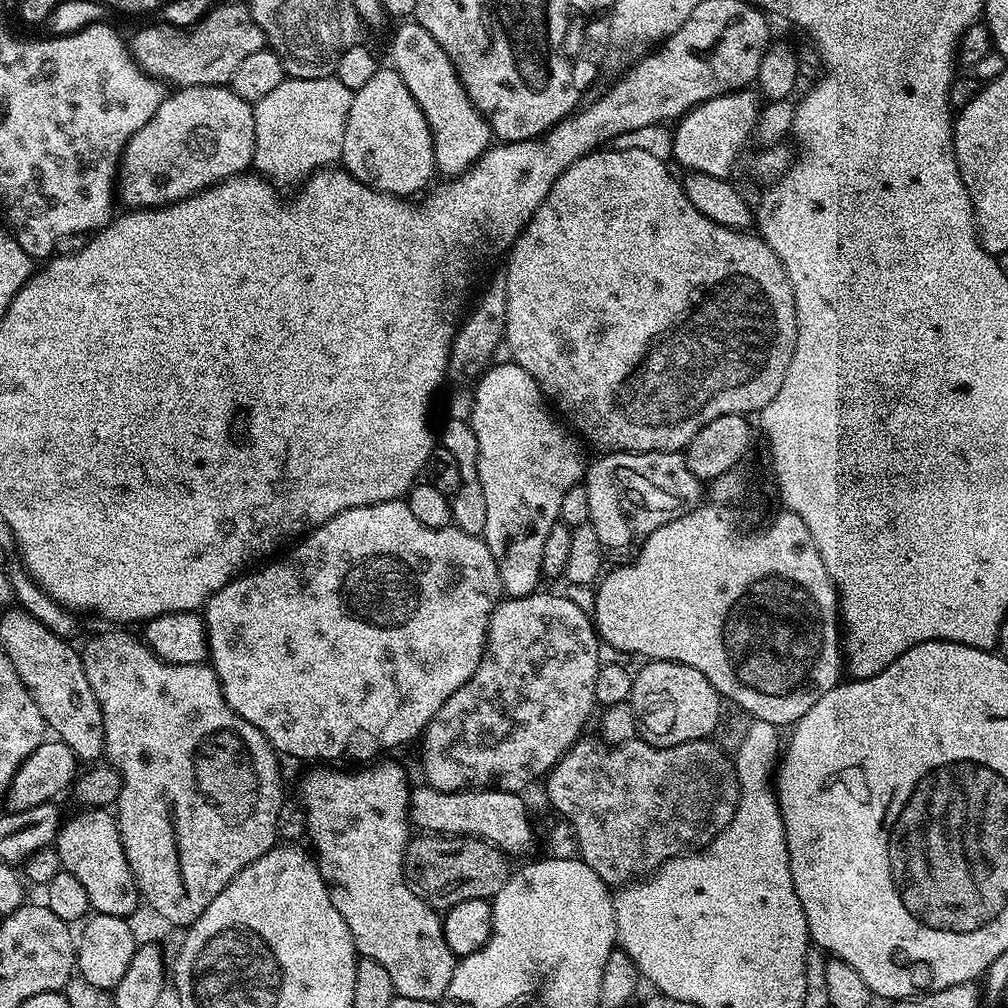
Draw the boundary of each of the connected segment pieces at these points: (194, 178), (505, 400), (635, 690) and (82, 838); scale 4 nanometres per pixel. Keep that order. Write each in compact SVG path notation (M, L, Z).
M215 84L214 86L190 86L189 88L176 88L172 93L165 95L162 106L158 106L158 110L154 110L154 118L150 118L150 122L146 122L146 126L142 126L142 130L138 130L138 134L134 134L134 138L130 138L130 142L124 148L124 154L120 158L118 165L118 196L124 199L124 208L135 210L137 208L163 208L170 204L176 204L180 200L184 200L187 196L192 196L196 192L202 192L205 188L210 188L214 184L220 184L224 180L229 180L231 176L239 176L247 173L252 168L252 159L254 158L254 108L253 105L247 104L242 98L238 98L238 94L232 92L231 87L223 84Z
M514 362L507 363L493 363L475 381L476 390L471 393L470 423L474 438L478 438L478 479L482 482L482 494L486 494L486 530L482 538L490 554L494 554L501 589L513 597L529 596L541 587L542 549L546 543L546 534L550 534L550 526L557 524L560 519L562 494L566 494L570 486L583 481L586 459L580 453L581 441L550 411L536 379L526 374L522 366Z
M649 660L643 665L645 668L638 671L632 678L632 694L630 703L636 719L636 730L639 739L653 744L656 748L678 746L682 742L691 740L706 740L713 735L712 731L720 724L720 704L722 698L716 688L710 686L706 674L694 666L686 666L669 660Z
M89 807L87 810L80 810L77 816L72 816L69 820L67 817L61 823L54 847L61 869L74 874L74 878L82 882L82 887L90 897L93 913L132 918L136 907L141 907L142 897L136 888L134 874L126 862L120 831L111 811Z

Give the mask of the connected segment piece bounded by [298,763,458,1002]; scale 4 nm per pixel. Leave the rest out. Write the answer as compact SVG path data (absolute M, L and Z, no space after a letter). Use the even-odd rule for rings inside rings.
M375 764L361 767L361 772L339 772L336 766L313 767L316 769L306 773L300 784L298 800L308 813L307 835L310 840L312 836L316 847L314 859L322 878L331 886L328 893L350 930L357 953L390 970L390 982L394 982L397 996L436 1002L450 986L458 960L446 946L441 913L431 908L404 879L404 851L410 839L408 776L400 764Z

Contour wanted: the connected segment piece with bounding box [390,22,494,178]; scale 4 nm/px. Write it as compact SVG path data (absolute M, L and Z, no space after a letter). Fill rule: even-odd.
M404 22L392 36L391 67L406 82L406 90L414 94L414 102L422 110L432 131L436 172L451 178L467 172L487 152L493 143L492 128L488 117L478 111L466 94L462 82L456 77L456 68L446 58L446 52L422 26L415 22Z

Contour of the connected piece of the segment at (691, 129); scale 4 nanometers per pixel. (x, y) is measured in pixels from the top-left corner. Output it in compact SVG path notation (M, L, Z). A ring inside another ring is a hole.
M741 90L715 96L691 108L686 115L675 121L671 129L671 159L677 160L688 172L701 172L721 178L731 177L732 167L735 166L744 143L753 139L760 116L762 100L753 92Z

